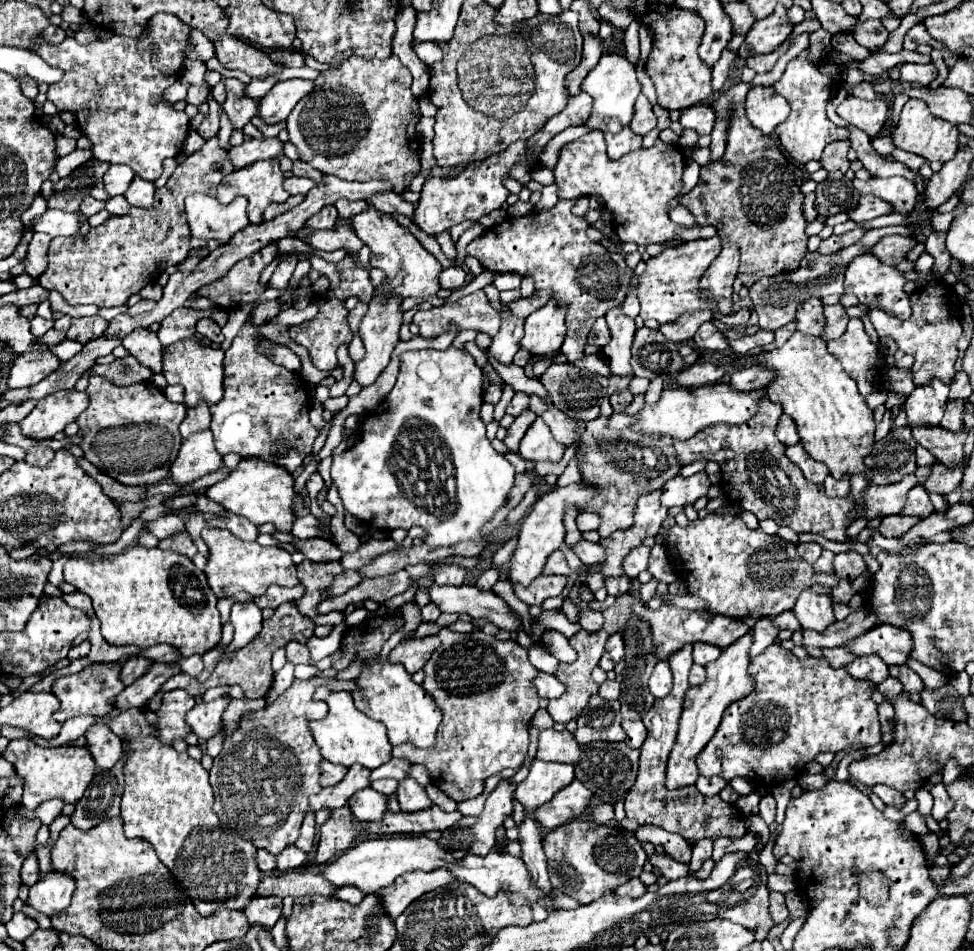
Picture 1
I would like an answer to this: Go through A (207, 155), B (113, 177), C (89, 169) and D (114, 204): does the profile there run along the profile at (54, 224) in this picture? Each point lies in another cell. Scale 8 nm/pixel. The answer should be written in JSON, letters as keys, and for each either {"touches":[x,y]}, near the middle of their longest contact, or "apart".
{"A":{"touches":[66,236]},"B":"apart","C":{"touches":[63,210]},"D":"apart"}

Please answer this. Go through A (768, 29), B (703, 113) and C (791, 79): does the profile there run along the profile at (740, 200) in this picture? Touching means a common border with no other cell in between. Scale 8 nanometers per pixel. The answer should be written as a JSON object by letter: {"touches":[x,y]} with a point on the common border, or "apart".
{"A":"apart","B":{"touches":[713,110]},"C":{"touches":[785,153]}}

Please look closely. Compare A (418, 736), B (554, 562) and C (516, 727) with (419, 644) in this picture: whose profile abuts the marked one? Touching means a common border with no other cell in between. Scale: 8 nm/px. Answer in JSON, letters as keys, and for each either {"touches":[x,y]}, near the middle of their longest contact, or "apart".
{"A":{"touches":[400,663]},"B":"apart","C":{"touches":[434,652]}}

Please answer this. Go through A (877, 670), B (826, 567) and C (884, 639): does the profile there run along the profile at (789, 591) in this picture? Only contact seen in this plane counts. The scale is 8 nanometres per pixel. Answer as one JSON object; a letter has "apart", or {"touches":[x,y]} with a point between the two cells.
{"A":"apart","B":{"touches":[820,572]},"C":"apart"}

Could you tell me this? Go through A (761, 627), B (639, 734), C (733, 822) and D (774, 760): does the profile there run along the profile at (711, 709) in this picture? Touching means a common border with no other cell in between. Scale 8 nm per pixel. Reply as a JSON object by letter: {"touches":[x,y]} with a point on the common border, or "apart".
{"A":{"touches":[750,645]},"B":"apart","C":{"touches":[672,748]},"D":{"touches":[723,715]}}

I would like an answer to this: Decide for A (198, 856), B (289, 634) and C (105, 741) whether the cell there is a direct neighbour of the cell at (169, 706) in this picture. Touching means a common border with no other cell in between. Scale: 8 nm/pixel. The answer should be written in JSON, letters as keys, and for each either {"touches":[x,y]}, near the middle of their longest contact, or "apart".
{"A":{"touches":[159,736]},"B":{"touches":[169,691]},"C":"apart"}

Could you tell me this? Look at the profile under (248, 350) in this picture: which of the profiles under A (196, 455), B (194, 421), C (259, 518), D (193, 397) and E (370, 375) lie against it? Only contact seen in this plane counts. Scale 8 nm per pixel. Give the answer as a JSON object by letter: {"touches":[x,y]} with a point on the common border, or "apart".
{"A":{"touches":[214,444]},"B":{"touches":[210,417]},"C":{"touches":[269,462]},"D":{"touches":[222,381]},"E":"apart"}

